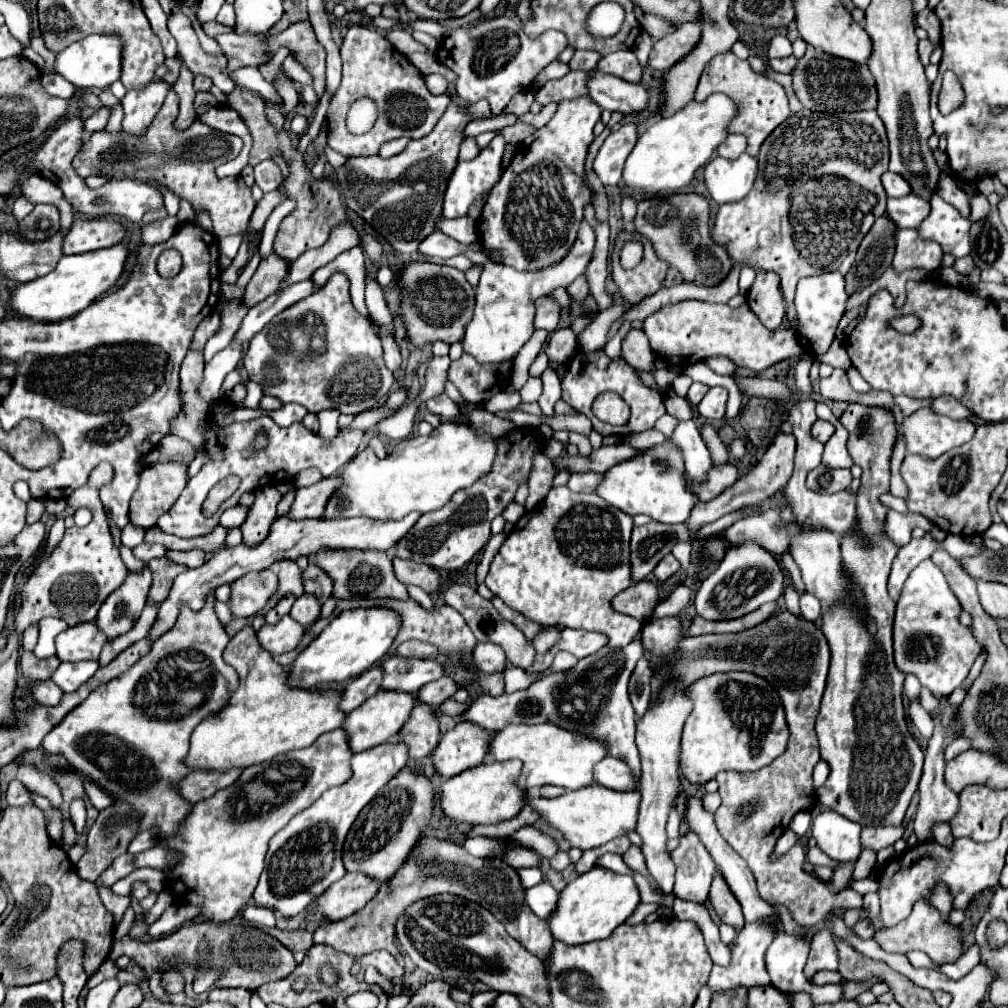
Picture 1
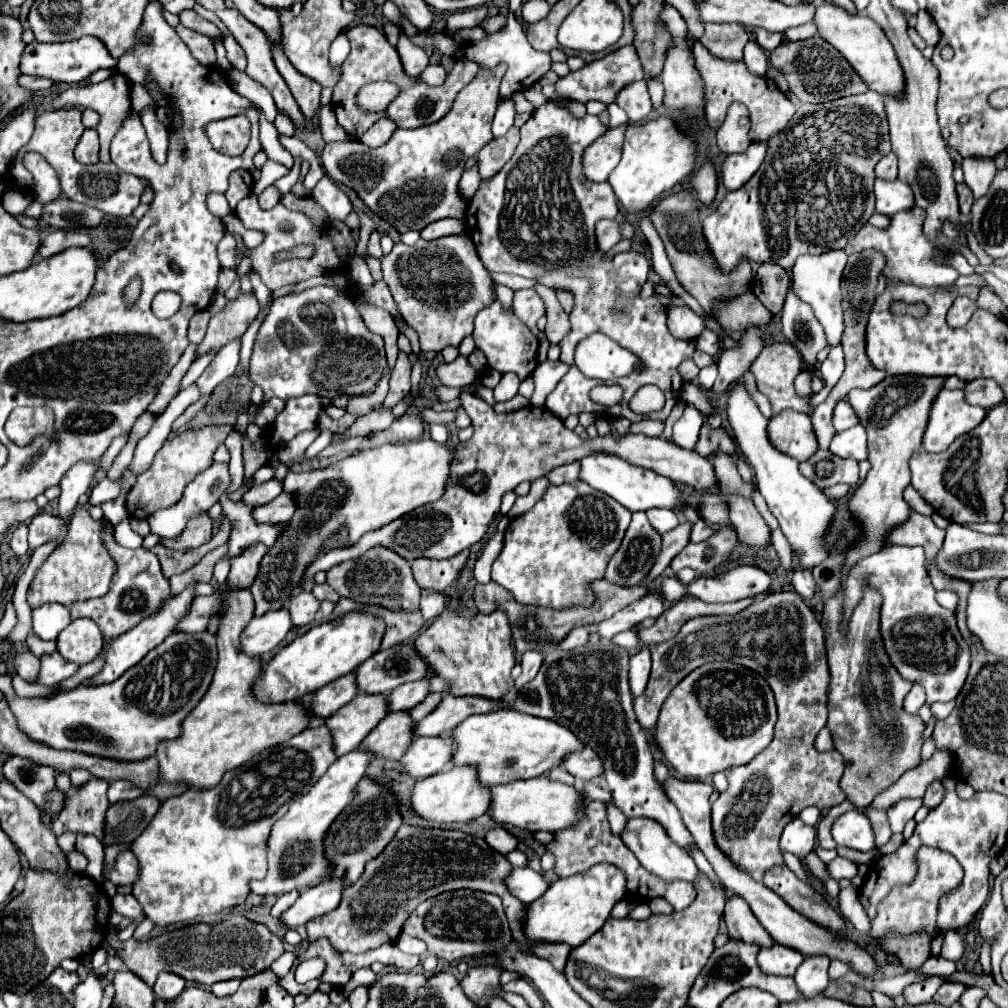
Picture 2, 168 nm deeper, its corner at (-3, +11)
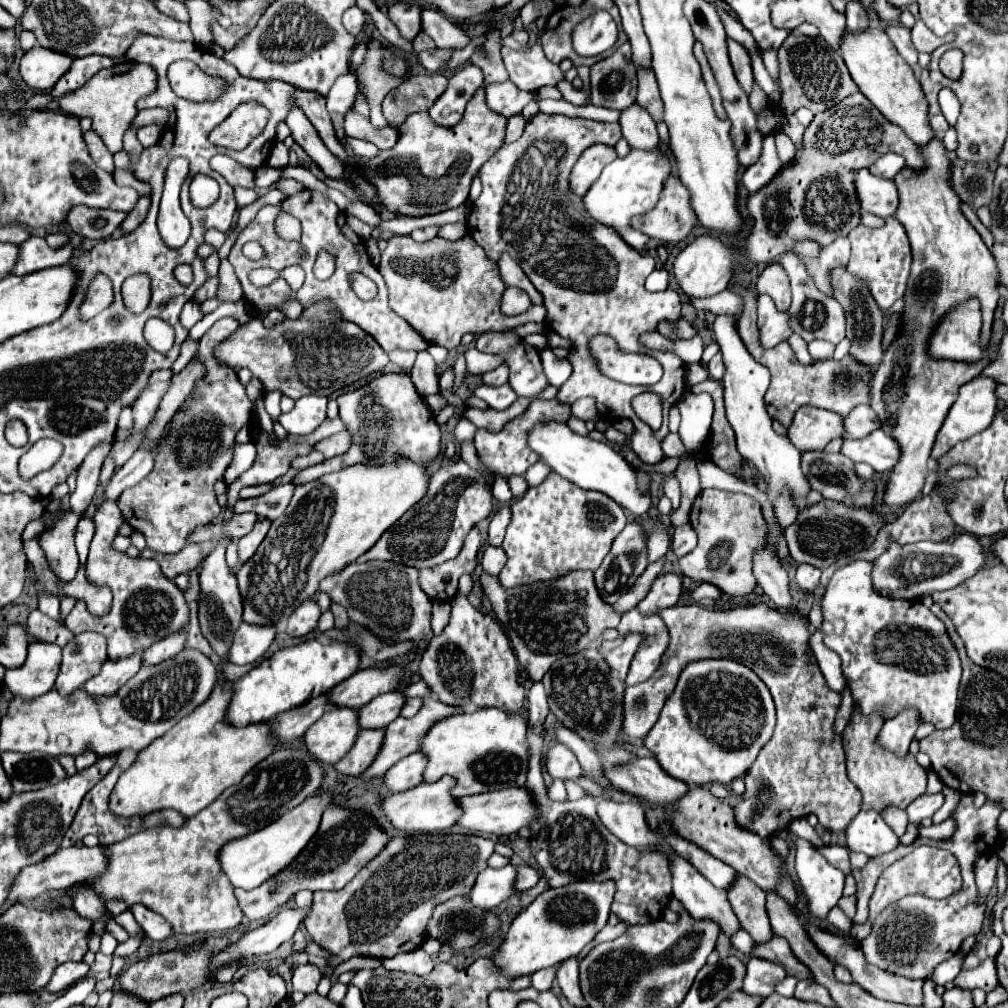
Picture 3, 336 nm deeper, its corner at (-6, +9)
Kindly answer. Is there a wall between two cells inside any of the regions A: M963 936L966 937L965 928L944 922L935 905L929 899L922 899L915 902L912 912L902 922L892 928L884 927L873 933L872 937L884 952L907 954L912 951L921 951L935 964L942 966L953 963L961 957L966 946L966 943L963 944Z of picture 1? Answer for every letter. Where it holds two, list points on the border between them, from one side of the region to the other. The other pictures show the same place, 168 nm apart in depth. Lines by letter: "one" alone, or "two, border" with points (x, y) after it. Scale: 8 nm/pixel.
A: one

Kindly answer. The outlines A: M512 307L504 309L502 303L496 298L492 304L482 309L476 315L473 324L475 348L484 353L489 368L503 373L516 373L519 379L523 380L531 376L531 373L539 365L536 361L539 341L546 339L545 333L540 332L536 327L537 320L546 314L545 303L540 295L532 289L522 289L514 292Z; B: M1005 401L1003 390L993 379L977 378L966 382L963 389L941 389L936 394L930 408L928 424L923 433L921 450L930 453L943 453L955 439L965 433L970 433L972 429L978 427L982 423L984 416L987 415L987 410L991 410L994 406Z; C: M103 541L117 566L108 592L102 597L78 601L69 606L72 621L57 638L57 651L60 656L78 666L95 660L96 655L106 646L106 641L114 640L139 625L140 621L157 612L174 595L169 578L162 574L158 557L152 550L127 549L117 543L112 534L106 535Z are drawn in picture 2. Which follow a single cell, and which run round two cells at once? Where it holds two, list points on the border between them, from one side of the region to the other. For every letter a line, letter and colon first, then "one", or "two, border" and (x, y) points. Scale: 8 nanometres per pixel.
A: two, border (512, 307), (512, 311), (539, 340)
B: two, border (963, 389), (966, 401), (970, 404), (981, 406), (986, 410)
C: two, border (72, 620), (78, 617), (90, 618), (106, 640)

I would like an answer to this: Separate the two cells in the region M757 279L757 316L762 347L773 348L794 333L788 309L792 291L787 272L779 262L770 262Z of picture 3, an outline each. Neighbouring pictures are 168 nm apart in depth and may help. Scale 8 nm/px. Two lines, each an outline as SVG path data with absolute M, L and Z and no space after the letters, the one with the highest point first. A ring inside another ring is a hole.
M770 262L758 278L756 293L769 295L780 311L788 310L792 302L790 280L779 262Z
M767 294L757 296L757 316L762 347L776 347L794 333L788 310L780 311Z

